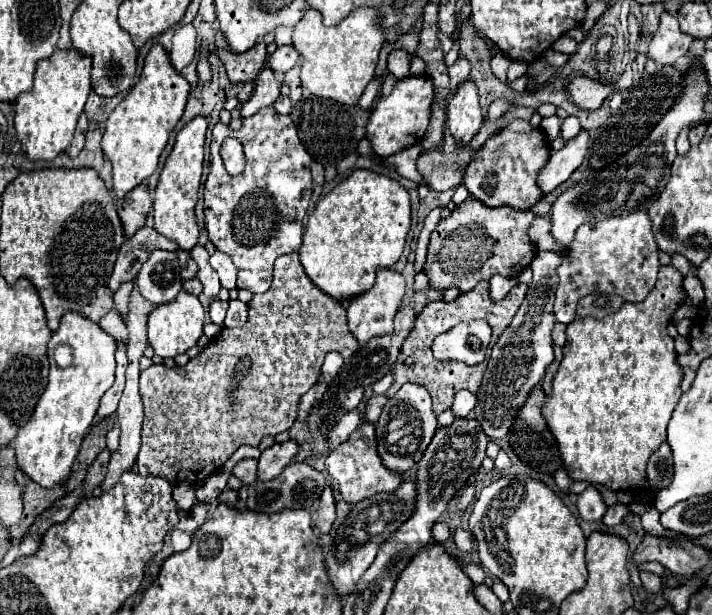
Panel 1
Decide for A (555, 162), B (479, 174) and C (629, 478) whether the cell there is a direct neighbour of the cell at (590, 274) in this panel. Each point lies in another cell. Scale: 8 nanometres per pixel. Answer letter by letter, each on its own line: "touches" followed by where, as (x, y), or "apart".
A: apart
B: apart
C: touches (649, 292)

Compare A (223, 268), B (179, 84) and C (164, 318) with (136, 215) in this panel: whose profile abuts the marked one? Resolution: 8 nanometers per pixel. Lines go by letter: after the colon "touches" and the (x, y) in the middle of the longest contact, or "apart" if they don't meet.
A: apart
B: touches (131, 190)
C: apart

